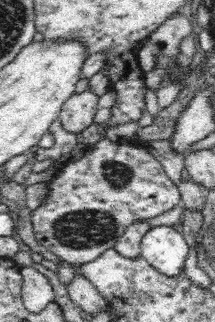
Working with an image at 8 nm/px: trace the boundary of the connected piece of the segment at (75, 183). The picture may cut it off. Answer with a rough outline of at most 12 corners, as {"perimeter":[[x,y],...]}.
{"perimeter":[[101,139],[49,181],[34,236],[98,259],[181,204],[144,146]]}

